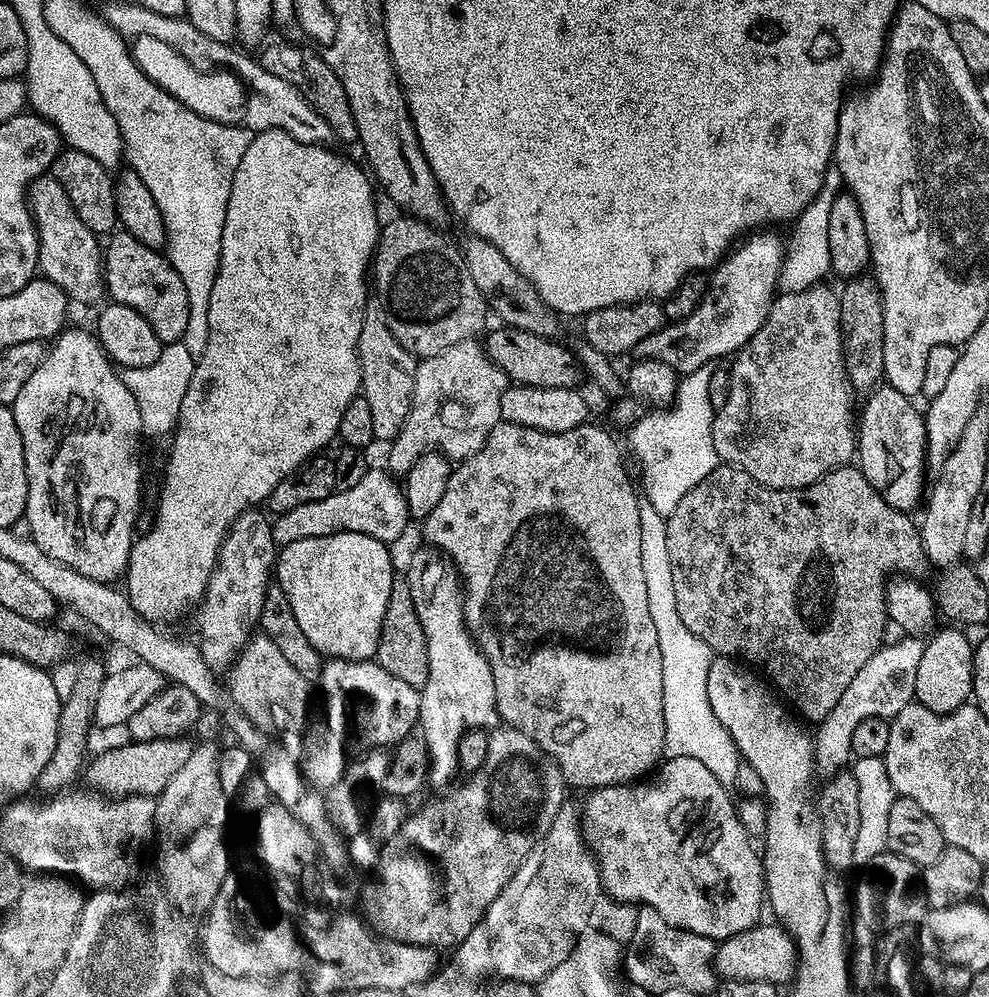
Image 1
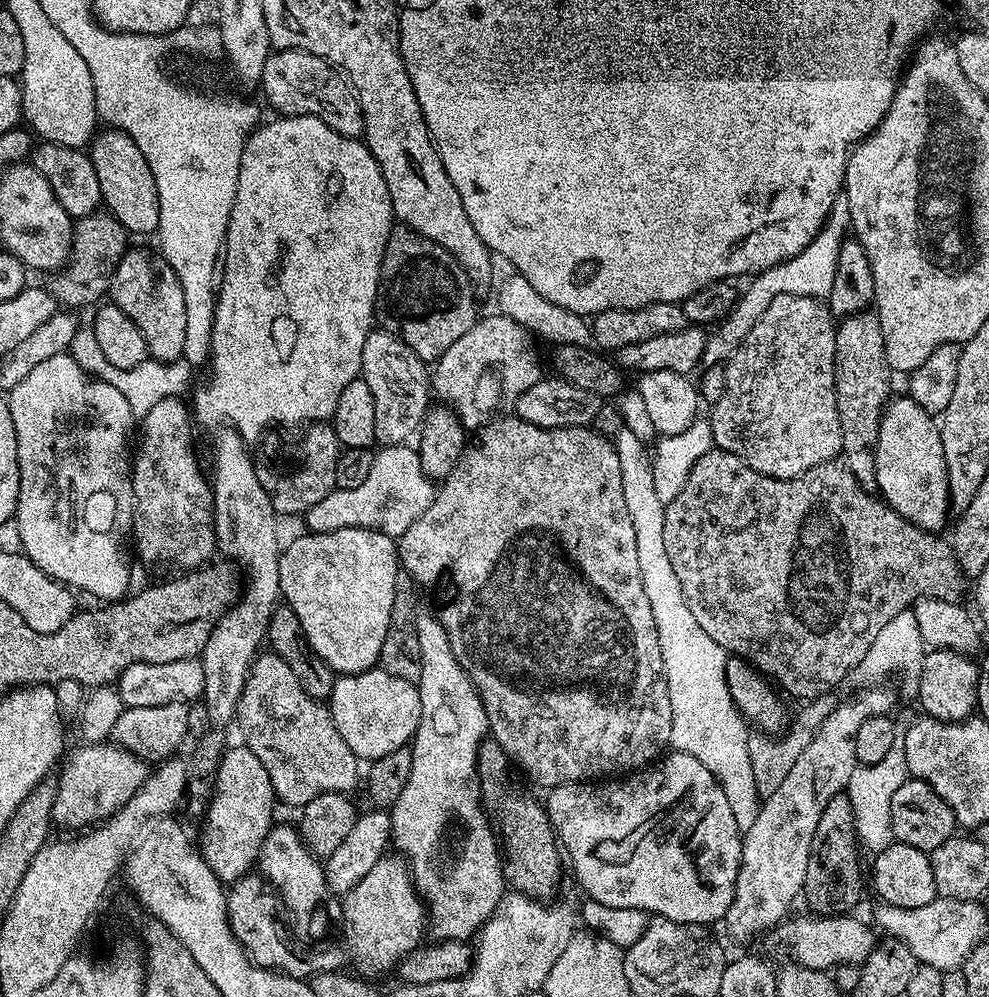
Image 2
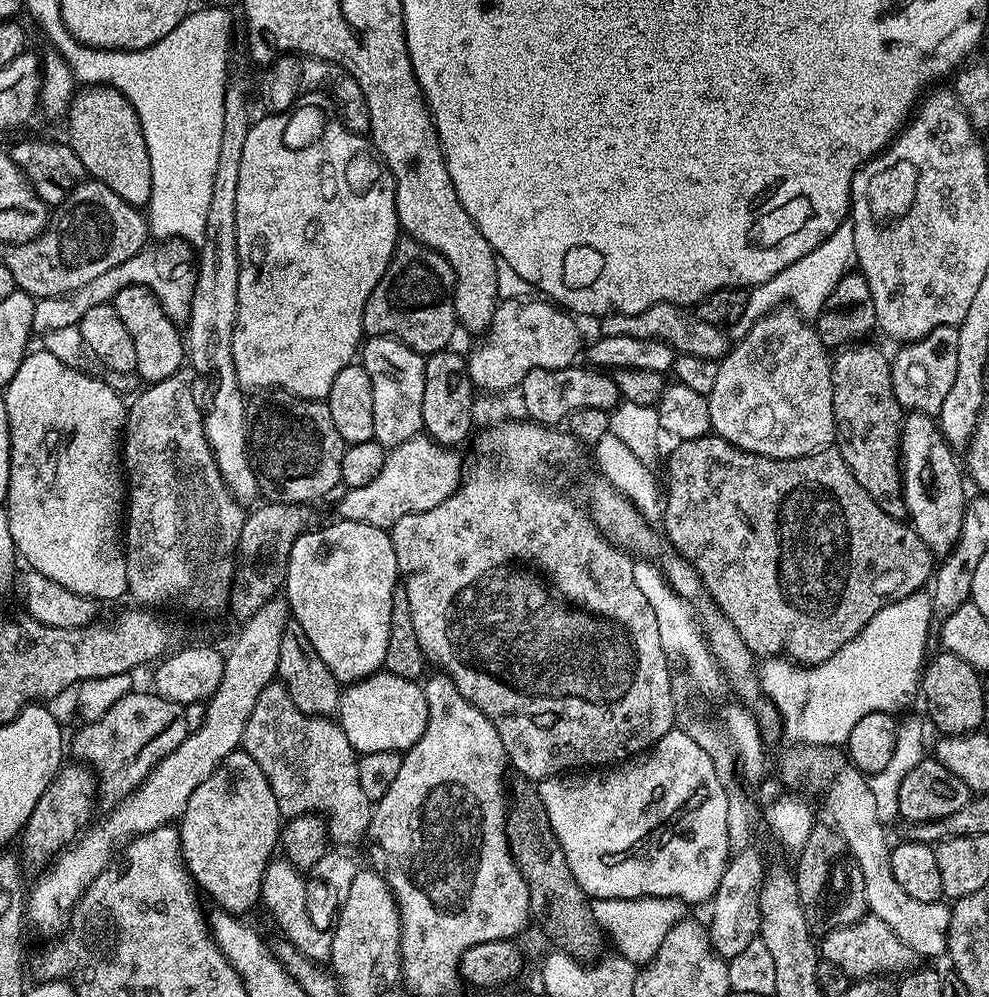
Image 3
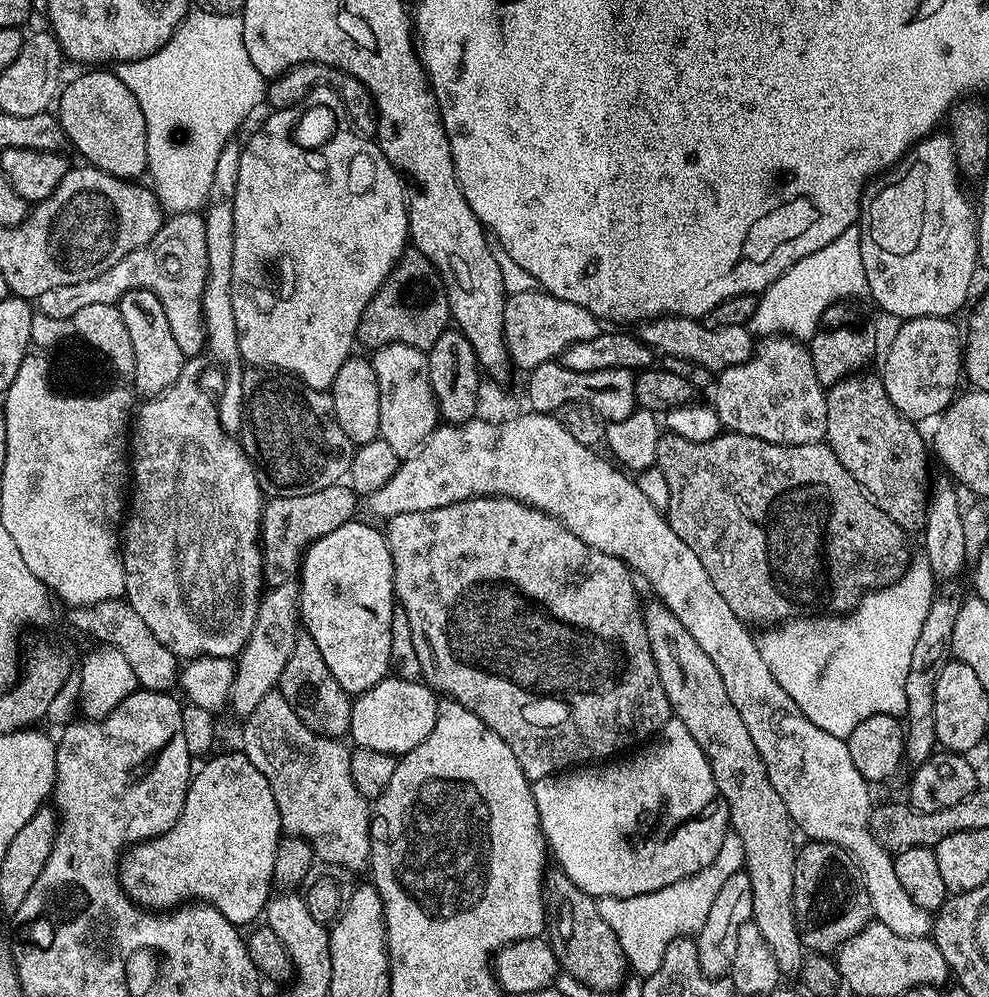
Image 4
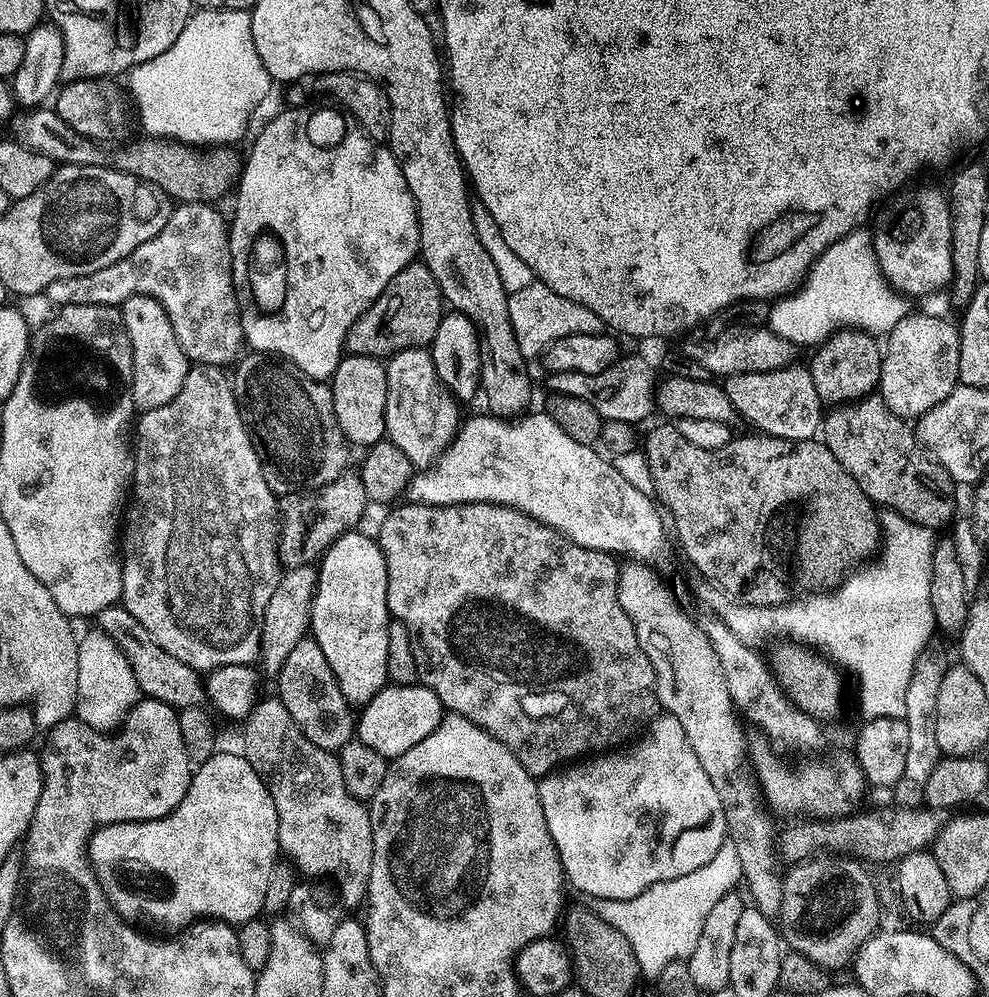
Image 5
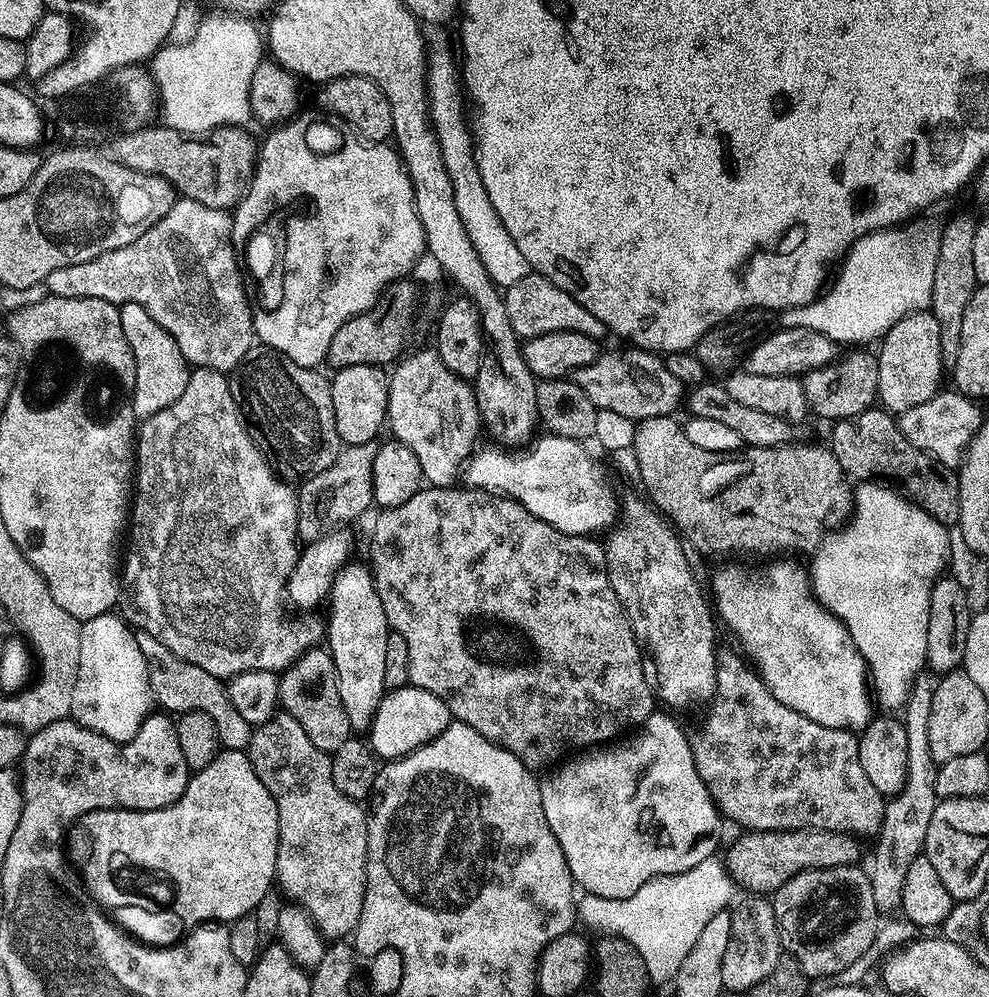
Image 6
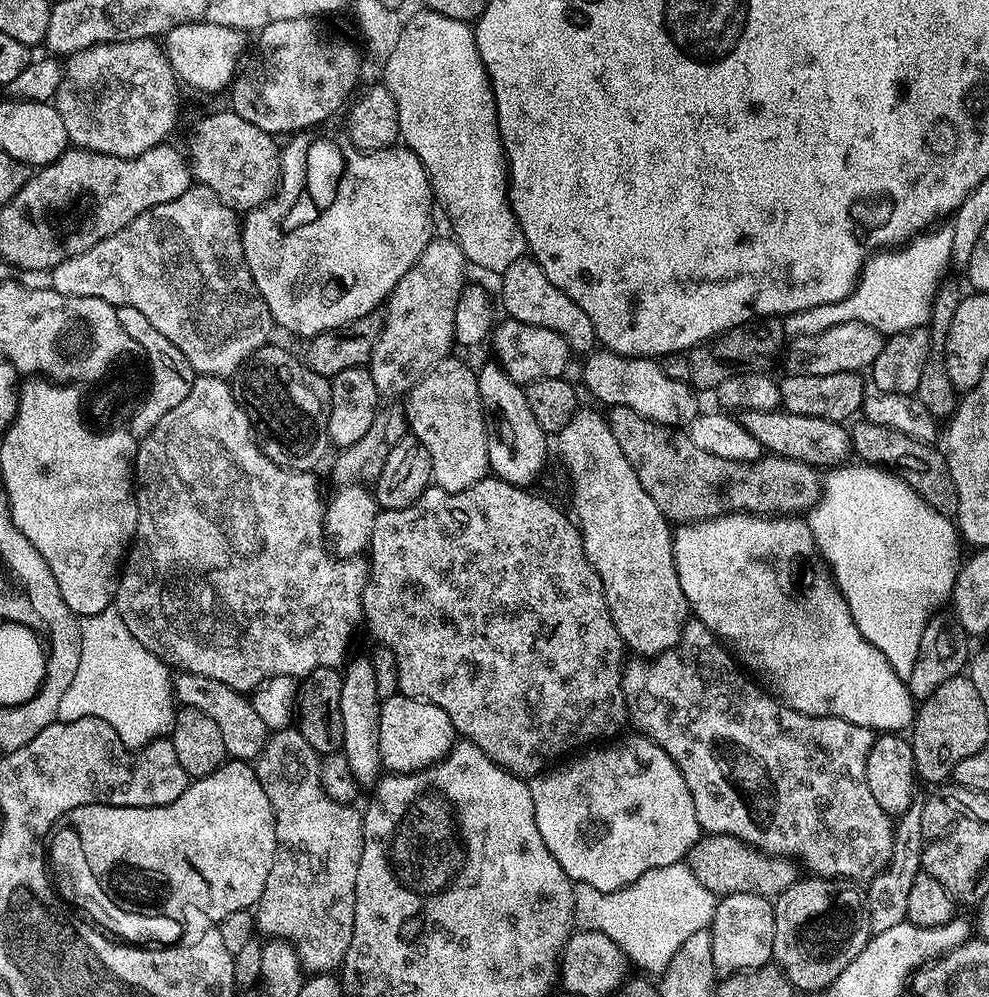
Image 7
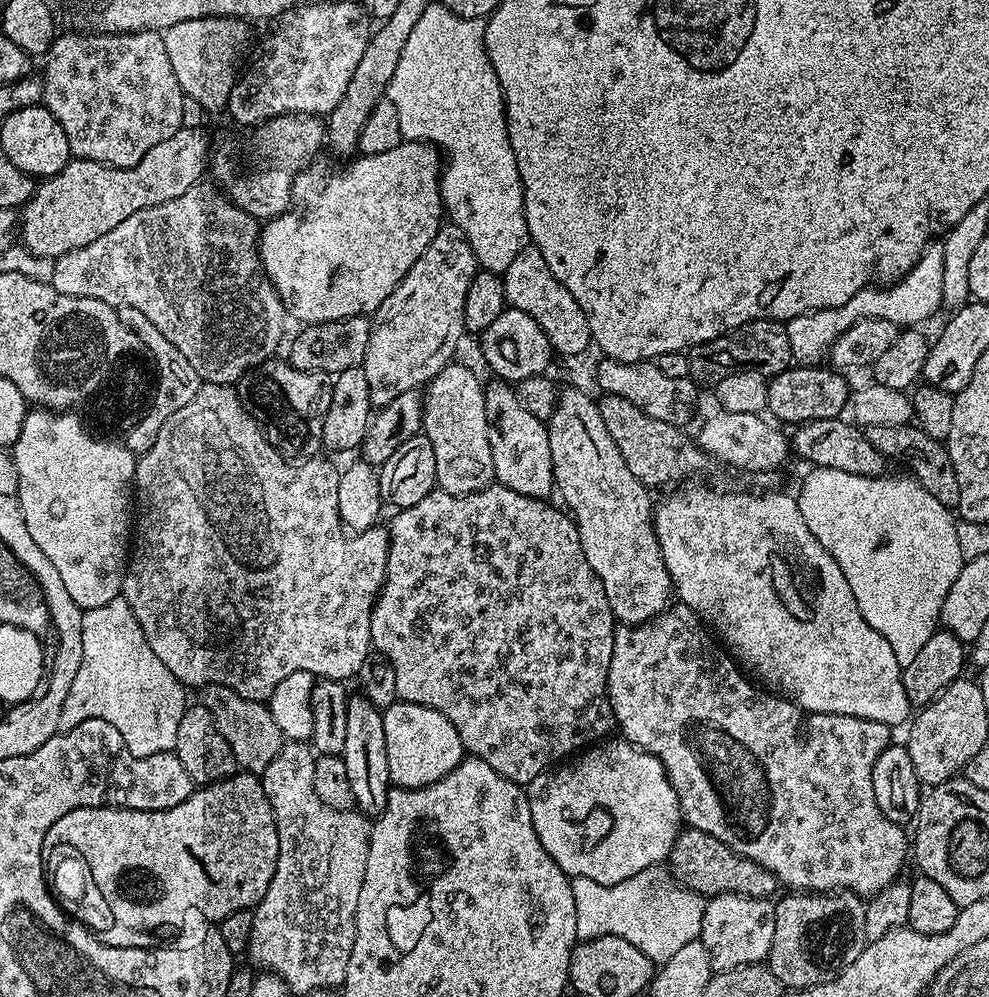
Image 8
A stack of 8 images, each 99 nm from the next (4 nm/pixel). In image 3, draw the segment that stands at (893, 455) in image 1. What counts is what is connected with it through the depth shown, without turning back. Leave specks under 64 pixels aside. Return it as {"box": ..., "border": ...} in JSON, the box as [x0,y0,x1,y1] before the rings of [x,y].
{"box":[900,412,966,558],"border":[[[908,412],[905,415],[900,426],[900,491],[904,497],[904,511],[918,538],[922,538],[922,542],[936,558],[946,557],[954,550],[964,517],[966,476],[961,465],[960,468],[956,465],[956,456],[952,452],[955,452],[953,445],[945,440],[939,423],[931,415],[922,412]]]}

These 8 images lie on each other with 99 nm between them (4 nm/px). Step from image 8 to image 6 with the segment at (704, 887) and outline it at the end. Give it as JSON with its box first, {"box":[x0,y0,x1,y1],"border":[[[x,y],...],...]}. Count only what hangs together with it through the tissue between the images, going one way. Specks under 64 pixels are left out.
{"box":[722,828,861,894],"border":[[[803,828],[793,832],[753,832],[745,831],[728,848],[728,853],[722,856],[722,863],[732,877],[733,885],[749,888],[752,894],[771,894],[778,891],[794,874],[805,872],[811,868],[837,868],[843,864],[855,865],[861,859],[861,844],[855,837],[841,832],[823,832],[817,828]]]}

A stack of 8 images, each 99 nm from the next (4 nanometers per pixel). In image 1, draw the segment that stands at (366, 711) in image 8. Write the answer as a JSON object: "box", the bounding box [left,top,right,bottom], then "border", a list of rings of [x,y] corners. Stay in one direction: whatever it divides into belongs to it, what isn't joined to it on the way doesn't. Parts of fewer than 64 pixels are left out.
{"box":[274,532,394,660],"border":[[[339,532],[318,538],[302,538],[279,549],[274,565],[274,580],[280,585],[286,598],[290,598],[290,610],[302,626],[302,634],[325,658],[338,660],[372,660],[378,650],[378,638],[382,634],[382,618],[386,618],[386,602],[390,602],[390,586],[394,579],[389,545],[378,538],[370,538],[357,532]]]}

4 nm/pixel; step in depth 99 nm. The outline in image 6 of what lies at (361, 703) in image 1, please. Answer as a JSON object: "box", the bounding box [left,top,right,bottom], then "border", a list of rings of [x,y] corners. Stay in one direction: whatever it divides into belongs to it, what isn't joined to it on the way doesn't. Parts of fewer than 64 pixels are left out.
{"box":[370,688,453,761],"border":[[[394,688],[385,691],[382,702],[374,714],[370,729],[370,747],[381,761],[401,760],[424,744],[429,744],[448,724],[453,723],[450,710],[442,698],[421,688]]]}

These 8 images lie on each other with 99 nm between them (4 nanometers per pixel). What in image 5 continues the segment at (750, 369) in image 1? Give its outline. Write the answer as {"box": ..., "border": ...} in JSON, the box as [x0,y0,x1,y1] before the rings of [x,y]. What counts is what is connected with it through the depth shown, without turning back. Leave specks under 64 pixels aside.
{"box":[722,366,822,440],"border":[[[789,366],[758,374],[738,374],[727,377],[722,386],[726,390],[726,398],[734,402],[734,410],[738,410],[741,419],[750,420],[756,427],[753,429],[765,436],[810,440],[821,431],[822,405],[807,367]]]}

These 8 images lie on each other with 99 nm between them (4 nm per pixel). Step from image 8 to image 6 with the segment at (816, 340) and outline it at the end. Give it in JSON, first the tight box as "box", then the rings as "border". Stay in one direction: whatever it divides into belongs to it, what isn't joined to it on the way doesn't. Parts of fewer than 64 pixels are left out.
{"box":[778,220,942,346],"border":[[[919,220],[905,222],[895,228],[873,230],[869,236],[856,241],[849,248],[847,256],[843,257],[839,265],[840,273],[838,268],[827,291],[806,306],[781,311],[778,316],[779,323],[785,328],[818,330],[818,334],[826,334],[826,338],[836,341],[840,346],[868,346],[871,345],[868,344],[871,340],[876,342],[883,338],[895,324],[902,322],[902,318],[915,312],[929,311],[932,306],[934,266],[938,262],[942,224],[936,220]]]}

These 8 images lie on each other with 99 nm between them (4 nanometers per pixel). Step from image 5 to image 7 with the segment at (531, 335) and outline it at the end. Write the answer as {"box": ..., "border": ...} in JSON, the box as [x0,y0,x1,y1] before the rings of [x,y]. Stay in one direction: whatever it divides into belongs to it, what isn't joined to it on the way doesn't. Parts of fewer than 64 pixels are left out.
{"box":[498,258,598,354],"border":[[[525,258],[514,262],[514,266],[510,266],[503,272],[501,280],[504,281],[500,284],[498,300],[499,303],[500,300],[504,303],[504,308],[508,311],[507,315],[511,319],[530,326],[542,326],[546,330],[554,330],[558,334],[562,334],[562,338],[566,338],[568,347],[576,354],[587,354],[597,347],[598,333],[594,330],[594,322],[590,322],[590,318],[586,318],[586,310],[582,310],[582,306],[578,306],[567,294],[558,290],[558,286],[554,286],[554,282],[550,282],[550,278],[546,278],[542,266],[538,266],[535,260]]]}

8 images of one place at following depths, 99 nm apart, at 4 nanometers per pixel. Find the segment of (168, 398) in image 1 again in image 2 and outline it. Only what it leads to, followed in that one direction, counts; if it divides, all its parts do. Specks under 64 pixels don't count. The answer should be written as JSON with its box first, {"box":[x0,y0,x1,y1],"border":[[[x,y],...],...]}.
{"box":[69,324,192,418],"border":[[[86,324],[77,329],[69,351],[78,364],[82,366],[85,373],[118,390],[122,394],[122,398],[130,403],[130,410],[133,417],[136,418],[145,416],[155,403],[164,400],[166,397],[183,395],[182,392],[185,390],[190,380],[190,372],[192,372],[191,365],[185,363],[182,358],[168,364],[149,358],[130,370],[120,370],[118,366],[113,366],[107,361],[102,349],[99,348],[98,338],[95,337],[94,330]]]}

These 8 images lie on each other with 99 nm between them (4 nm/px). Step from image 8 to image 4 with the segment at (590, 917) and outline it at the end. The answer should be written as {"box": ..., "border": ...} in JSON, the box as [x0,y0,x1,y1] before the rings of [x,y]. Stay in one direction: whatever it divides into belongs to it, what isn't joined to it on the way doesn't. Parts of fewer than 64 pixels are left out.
{"box":[596,830,743,978],"border":[[[730,830],[725,834],[714,862],[698,870],[698,874],[682,878],[670,886],[662,886],[662,890],[654,890],[650,894],[599,897],[596,901],[598,914],[602,914],[606,926],[614,930],[618,946],[622,946],[624,957],[628,960],[629,969],[640,978],[654,974],[654,970],[662,966],[662,954],[666,954],[666,946],[670,946],[670,942],[699,934],[718,890],[722,890],[730,874],[741,871],[743,866],[742,838]]]}

